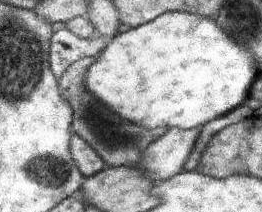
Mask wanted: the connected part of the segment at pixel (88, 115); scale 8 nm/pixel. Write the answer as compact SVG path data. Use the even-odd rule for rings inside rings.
M83 57L57 77L62 96L70 104L73 111L72 131L74 135L79 135L96 149L106 167L117 168L118 166L140 163L140 159L144 159L144 151L147 150L147 147L162 137L168 129L154 128L148 130L132 125L132 123L127 122L127 119L121 118L109 105L101 102L100 98L91 94L87 89L85 79L87 71L90 70L95 61L95 57Z

